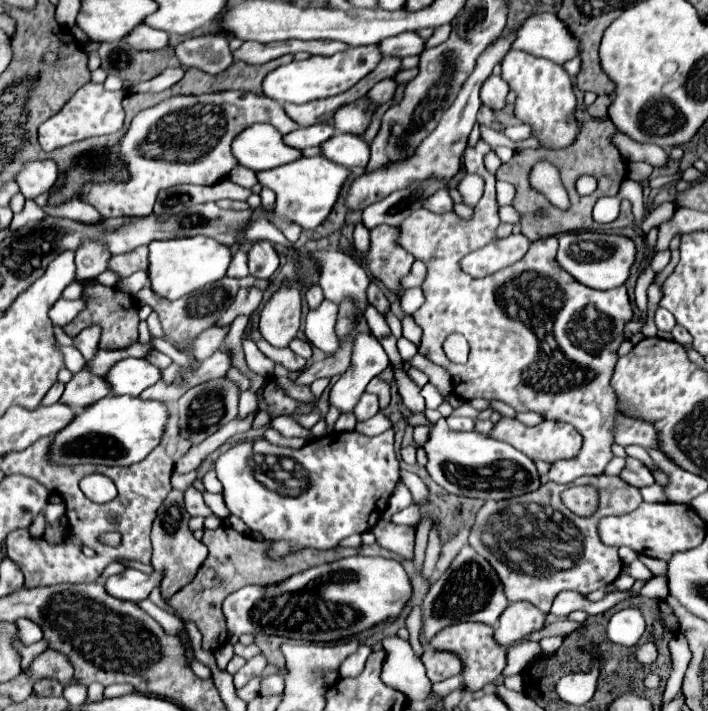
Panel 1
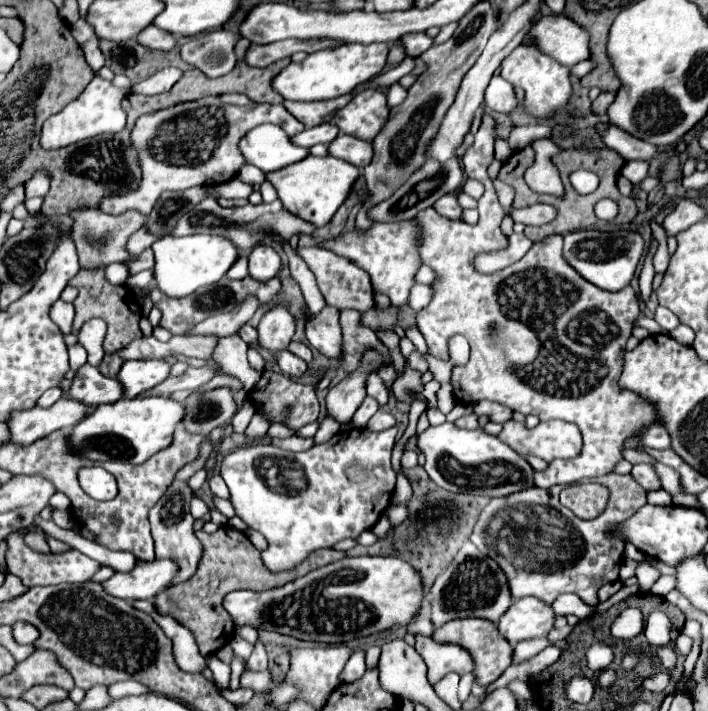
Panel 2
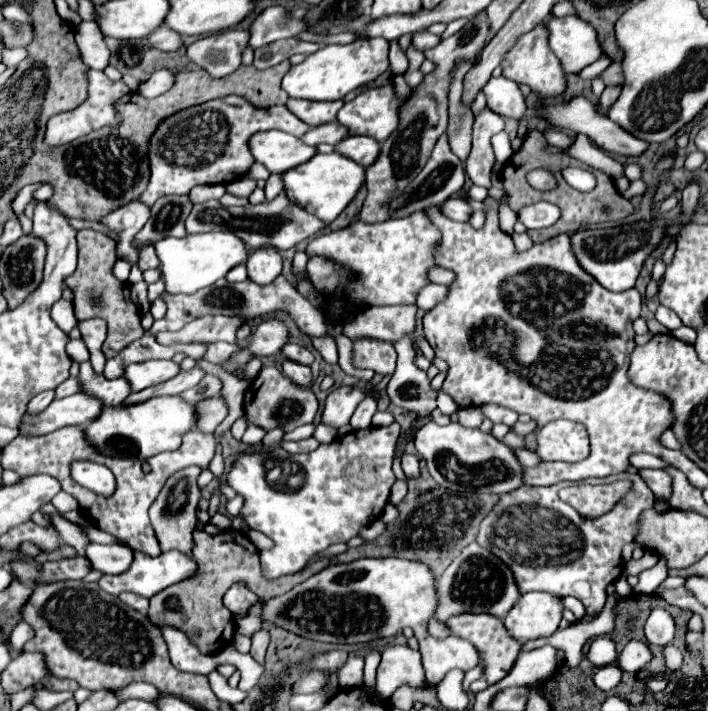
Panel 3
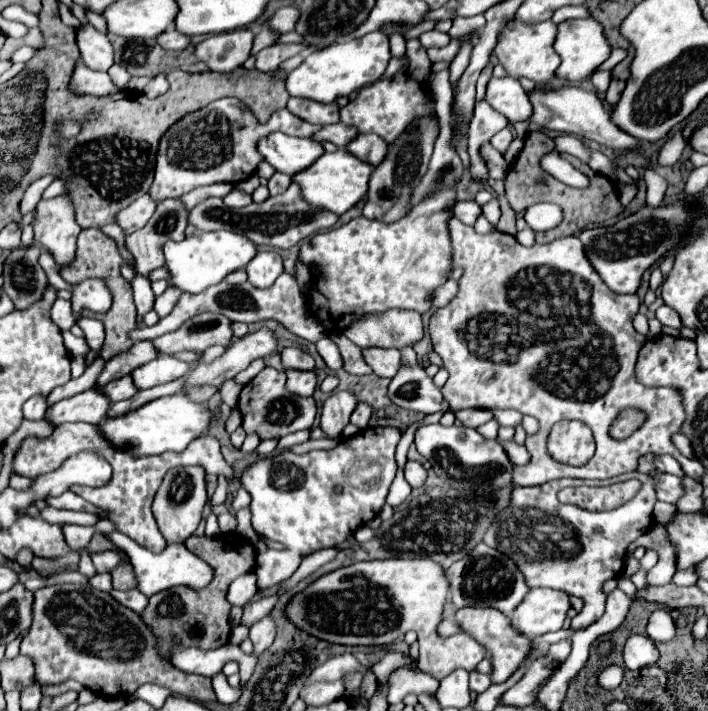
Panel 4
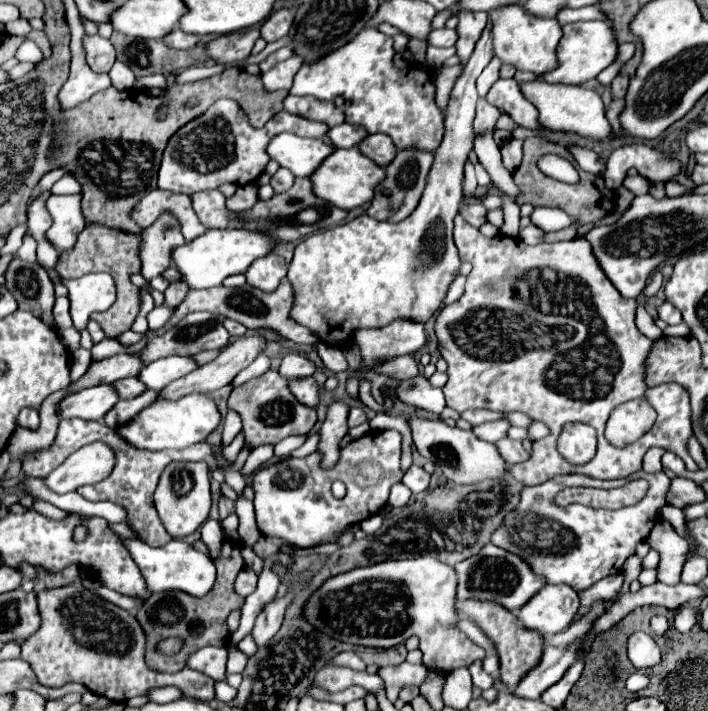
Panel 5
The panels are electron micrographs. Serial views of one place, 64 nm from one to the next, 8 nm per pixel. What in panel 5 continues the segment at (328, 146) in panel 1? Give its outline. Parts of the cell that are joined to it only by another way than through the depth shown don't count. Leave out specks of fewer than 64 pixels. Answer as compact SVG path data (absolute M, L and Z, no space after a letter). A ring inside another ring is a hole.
M370 134L370 136L366 136L358 144L358 150L364 156L368 156L370 160L374 160L376 164L380 164L380 166L386 166L392 160L392 156L396 154L396 146L384 134Z

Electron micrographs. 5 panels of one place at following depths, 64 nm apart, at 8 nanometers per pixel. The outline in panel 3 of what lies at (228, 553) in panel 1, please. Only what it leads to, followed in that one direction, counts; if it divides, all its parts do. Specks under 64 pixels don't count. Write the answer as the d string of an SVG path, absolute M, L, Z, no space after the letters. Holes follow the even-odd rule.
M196 530L194 544L196 544L194 546L194 560L198 562L198 572L192 578L186 578L178 584L172 584L172 586L164 588L162 592L158 592L156 596L152 596L148 616L156 626L172 624L172 626L180 628L182 632L188 632L188 638L192 640L192 644L196 644L200 648L200 652L204 652L204 654L218 652L218 650L230 646L230 642L232 642L232 636L234 636L232 614L222 604L222 596L228 592L228 588L232 584L242 582L252 592L258 592L258 596L264 596L264 598L278 596L278 594L288 592L288 588L294 588L296 584L300 584L300 580L306 580L308 576L324 570L330 564L330 560L334 558L334 556L320 558L318 562L312 562L312 566L308 564L306 568L302 568L296 574L268 580L262 574L256 546L242 532L222 530L220 534L210 536L204 530Z

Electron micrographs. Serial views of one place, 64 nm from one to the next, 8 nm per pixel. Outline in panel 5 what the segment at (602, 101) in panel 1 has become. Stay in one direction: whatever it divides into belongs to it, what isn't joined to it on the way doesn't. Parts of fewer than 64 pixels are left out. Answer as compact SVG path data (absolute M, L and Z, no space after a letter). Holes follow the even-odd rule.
M616 76L612 80L612 98L624 98L626 94L626 88L628 88L628 76Z

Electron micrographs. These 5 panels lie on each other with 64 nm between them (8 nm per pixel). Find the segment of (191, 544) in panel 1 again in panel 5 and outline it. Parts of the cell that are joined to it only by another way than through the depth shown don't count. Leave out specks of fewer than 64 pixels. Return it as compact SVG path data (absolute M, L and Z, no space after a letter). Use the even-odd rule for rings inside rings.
M172 462L160 476L158 488L154 492L154 506L162 526L172 538L186 538L192 534L208 518L212 506L208 466L200 462Z

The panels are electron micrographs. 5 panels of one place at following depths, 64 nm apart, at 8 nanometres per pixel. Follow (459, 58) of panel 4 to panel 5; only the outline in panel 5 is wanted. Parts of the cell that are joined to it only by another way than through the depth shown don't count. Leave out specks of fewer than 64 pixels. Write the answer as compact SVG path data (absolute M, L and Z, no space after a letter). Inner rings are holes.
M460 12L458 14L458 26L456 26L458 42L456 42L456 50L462 66L465 66L468 62L474 50L474 44L478 42L478 38L480 38L484 26L486 26L486 18L488 18L486 12L478 12L478 14Z

